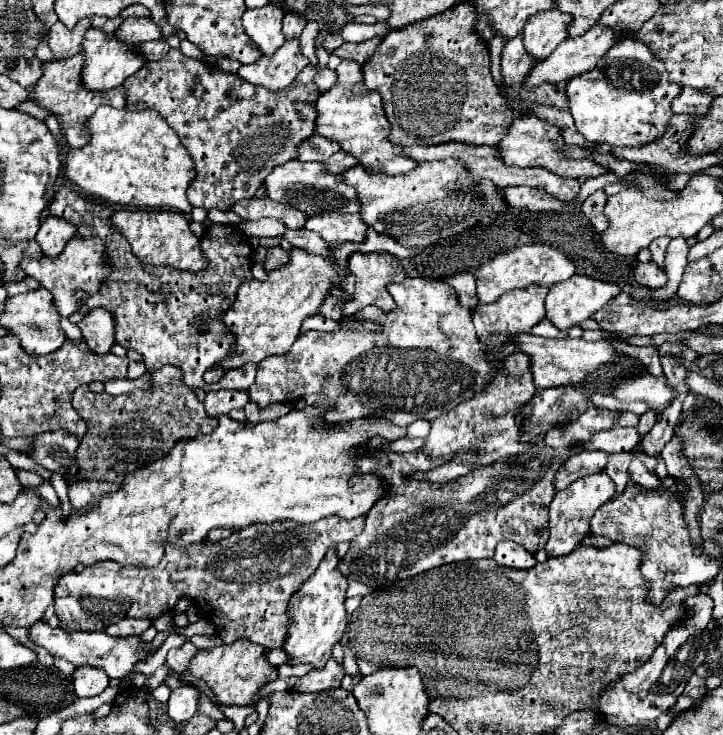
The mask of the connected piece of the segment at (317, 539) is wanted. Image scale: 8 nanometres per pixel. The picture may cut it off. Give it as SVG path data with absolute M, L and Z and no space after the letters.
M363 516L361 518L353 518L353 520L345 520L345 518L323 518L321 522L313 522L309 526L301 526L297 522L273 522L269 526L265 524L257 524L257 526L247 526L245 530L239 530L239 532L233 532L229 538L221 540L221 542L215 542L215 544L193 544L193 546L187 546L187 548L177 548L177 546L171 546L167 544L165 546L165 556L161 558L161 562L153 568L145 568L145 566L121 566L117 562L99 562L99 564L93 564L93 566L87 566L81 574L77 572L69 572L65 576L59 578L57 582L57 588L55 588L55 614L61 618L61 628L65 630L103 630L105 626L113 624L113 622L119 622L123 618L149 618L149 620L155 620L157 616L165 614L165 612L171 612L175 602L183 596L187 598L193 598L195 604L201 608L203 614L209 614L209 620L211 624L217 628L217 636L225 642L225 644L231 644L231 642L237 642L237 640L249 640L249 642L255 642L255 644L261 644L265 648L281 648L285 636L287 636L287 602L289 598L297 592L297 588L317 570L321 558L325 556L325 552L329 550L329 546L337 546L339 542L351 542L359 532L363 530Z

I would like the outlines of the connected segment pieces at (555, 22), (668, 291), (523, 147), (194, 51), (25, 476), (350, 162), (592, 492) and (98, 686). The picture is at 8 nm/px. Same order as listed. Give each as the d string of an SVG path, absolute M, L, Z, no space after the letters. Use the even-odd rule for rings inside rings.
M547 10L535 16L529 16L523 28L525 50L535 60L545 60L559 44L567 38L567 24L571 16L561 14L559 10Z
M673 238L669 248L667 248L667 256L665 256L665 268L667 268L667 276L669 282L667 286L653 290L653 298L657 300L669 300L675 296L679 282L683 278L685 266L687 266L687 252L689 246L685 244L685 238Z
M515 116L513 122L509 124L509 130L505 134L505 138L497 144L497 152L501 154L501 160L507 166L521 166L521 168L547 168L553 174L561 176L561 178L589 178L589 176L599 176L599 174L607 174L605 166L599 166L597 162L585 158L585 160L567 160L561 154L563 148L563 138L561 138L561 130L557 130L555 126L539 120L537 116Z
M184 39L181 41L180 50L181 52L183 52L183 54L185 54L186 56L190 58L204 61L203 52L201 52L201 50L196 45L189 42L189 40L187 39Z
M15 470L15 474L17 474L17 480L21 482L21 486L33 486L33 488L37 488L43 482L43 478L39 474L35 474L35 472Z
M339 150L325 162L325 168L329 170L329 174L341 174L345 168L351 168L355 164L357 164L357 160L353 156L349 156L349 154Z
M605 472L583 476L575 480L569 488L557 492L549 506L549 542L545 546L545 552L549 556L565 556L573 552L581 544L581 540L589 534L589 520L595 514L595 510L613 496L615 496L615 482ZM597 480L603 480L603 484Z
M79 666L73 674L75 694L79 698L83 696L97 696L109 686L109 678L103 670L97 670L93 666Z

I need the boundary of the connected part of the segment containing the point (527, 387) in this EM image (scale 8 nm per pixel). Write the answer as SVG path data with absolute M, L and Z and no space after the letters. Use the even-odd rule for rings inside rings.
M509 354L495 372L493 382L489 382L489 386L485 386L481 394L473 394L473 398L457 404L447 414L441 414L435 420L431 420L431 430L425 438L425 446L421 448L421 452L433 458L443 458L443 464L429 472L416 473L410 478L445 484L449 480L473 472L477 466L493 464L497 460L519 454L519 426L515 424L515 418L521 412L521 406L529 402L537 390L527 364L527 354Z

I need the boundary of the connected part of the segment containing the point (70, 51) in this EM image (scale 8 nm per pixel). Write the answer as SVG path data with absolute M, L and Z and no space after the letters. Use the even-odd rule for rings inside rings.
M81 18L81 22L77 22L77 26L71 30L65 28L61 22L53 24L47 34L47 44L49 44L53 56L63 60L63 58L77 54L81 50L81 40L83 40L83 34L87 32L87 28L89 28L89 18Z

